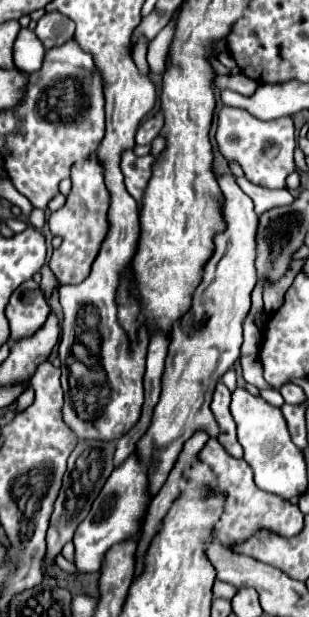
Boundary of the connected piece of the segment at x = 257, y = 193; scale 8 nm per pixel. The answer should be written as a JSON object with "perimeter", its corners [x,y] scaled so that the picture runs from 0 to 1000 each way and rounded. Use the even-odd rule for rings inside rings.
{"perimeter":[[[754,271],[754,280],[773,287],[767,297],[780,297],[780,306],[819,323],[825,329],[825,342],[832,348],[871,342],[877,335],[896,335],[896,332],[929,332],[948,326],[942,313],[929,306],[864,306],[864,303],[845,303],[845,300],[825,300],[812,293],[799,293],[793,287],[780,287],[780,277],[767,271]]]}

